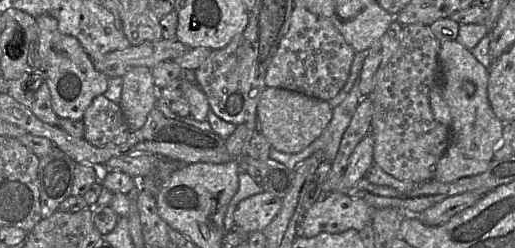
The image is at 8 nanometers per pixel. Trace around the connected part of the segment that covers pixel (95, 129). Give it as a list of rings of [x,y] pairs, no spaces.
[[[104,95],[94,98],[82,118],[84,139],[97,147],[126,142],[131,128],[118,103]]]

